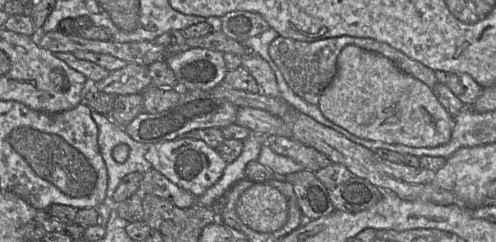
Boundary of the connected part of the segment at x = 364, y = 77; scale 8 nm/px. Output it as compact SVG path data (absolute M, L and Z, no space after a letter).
M347 45L339 53L336 74L321 94L318 107L328 120L351 134L388 144L417 148L441 146L448 143L454 128L454 117L440 104L429 86L402 72L385 56L355 45Z

